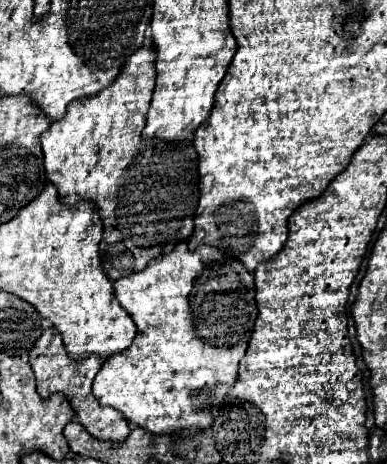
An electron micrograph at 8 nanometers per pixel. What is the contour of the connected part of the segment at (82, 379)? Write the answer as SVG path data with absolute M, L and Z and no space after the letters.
M45 329L43 335L39 337L39 341L33 345L31 355L29 355L29 363L33 367L35 379L37 379L37 393L47 399L51 393L61 393L67 397L67 401L71 403L71 407L75 409L79 423L83 423L83 427L95 437L95 439L107 439L107 441L125 441L127 435L131 433L129 423L125 421L125 417L115 411L115 409L103 409L93 393L91 393L91 383L93 377L97 375L97 371L101 369L101 361L99 357L87 357L83 361L73 361L67 357L67 351L63 347L61 335L55 329Z

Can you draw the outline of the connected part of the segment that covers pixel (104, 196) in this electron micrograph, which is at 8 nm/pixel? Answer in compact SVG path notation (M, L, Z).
M141 49L139 53L135 53L135 57L131 57L131 61L127 61L127 65L123 67L123 73L115 79L115 85L111 85L111 89L103 89L103 93L97 93L95 97L89 97L87 101L73 101L69 107L67 107L67 115L57 121L57 123L51 123L51 127L47 129L47 133L43 133L41 137L41 149L43 149L43 155L45 155L45 173L47 173L47 179L49 183L53 183L59 191L59 201L67 207L73 207L81 201L85 201L85 197L93 197L93 201L97 203L99 207L99 215L103 217L103 223L105 223L105 231L103 231L103 241L107 241L107 247L115 247L115 255L117 251L125 257L131 257L131 261L137 263L131 265L135 269L143 269L143 265L147 265L151 259L157 259L161 255L167 255L171 253L171 249L179 243L179 241L185 241L191 237L193 233L193 217L195 217L195 209L197 209L197 201L199 201L199 177L197 177L197 157L195 157L195 149L193 149L193 137L189 137L187 141L179 143L179 145L167 145L167 141L147 141L141 137L141 131L145 127L145 111L149 109L149 101L151 101L151 87L155 85L155 53L151 49Z

